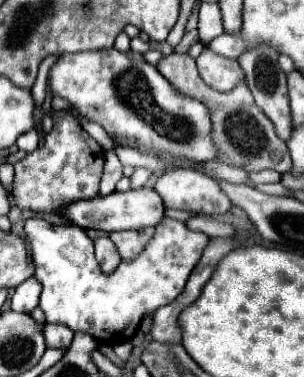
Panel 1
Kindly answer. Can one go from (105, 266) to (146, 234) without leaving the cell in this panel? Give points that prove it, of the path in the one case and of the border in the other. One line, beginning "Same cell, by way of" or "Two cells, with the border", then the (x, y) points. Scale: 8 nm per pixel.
Two cells, with the border (109, 236), (112, 239), (112, 242), (114, 242), (114, 244), (116, 245), (116, 248), (118, 249), (118, 252), (120, 253), (122, 260)

